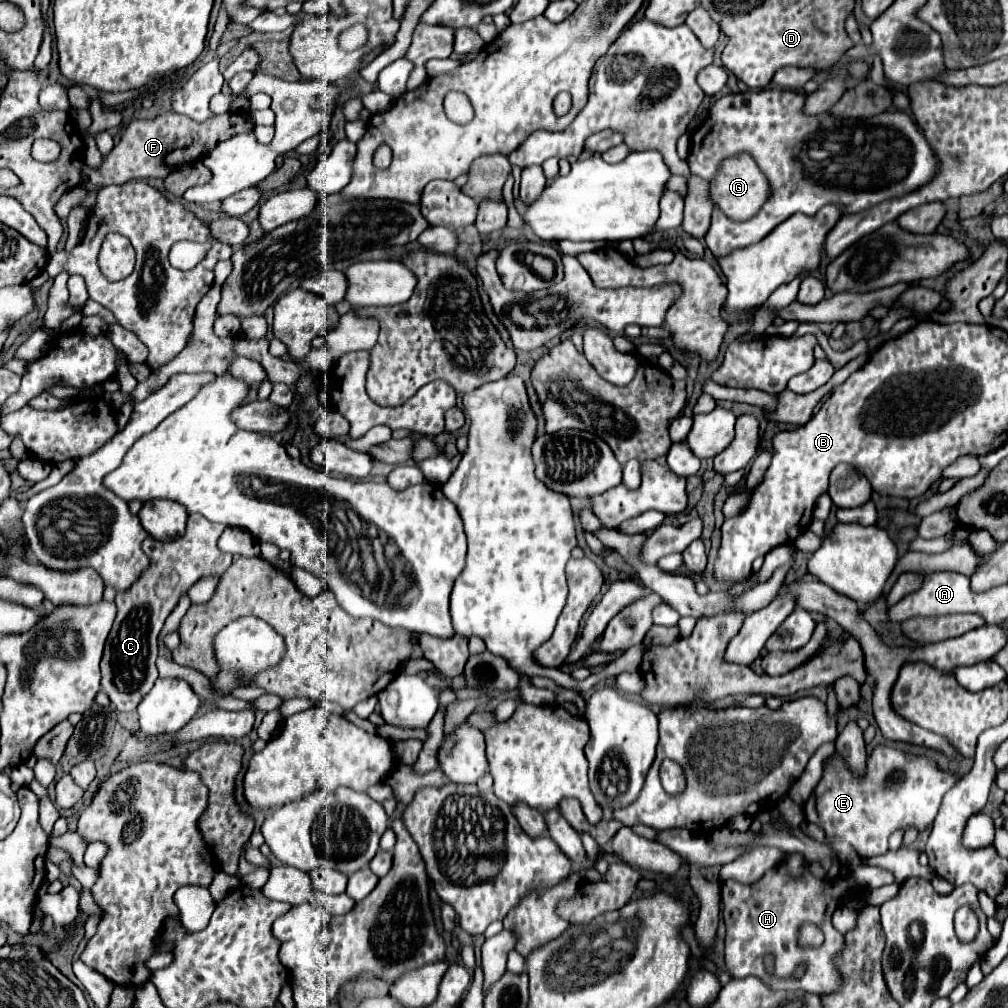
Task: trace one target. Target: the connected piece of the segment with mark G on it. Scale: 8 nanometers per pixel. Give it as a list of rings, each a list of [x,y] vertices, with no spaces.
[[[749,155],[725,159],[719,175],[711,181],[711,201],[719,205],[721,211],[725,211],[725,215],[729,215],[735,221],[745,221],[753,217],[753,213],[761,209],[761,203],[765,203],[767,197],[769,197],[769,183],[761,175],[761,171],[757,171],[757,163],[753,163]]]

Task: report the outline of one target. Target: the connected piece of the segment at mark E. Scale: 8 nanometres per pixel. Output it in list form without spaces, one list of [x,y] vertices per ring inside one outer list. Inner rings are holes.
[[[879,745],[869,755],[867,773],[865,773],[865,779],[861,779],[861,783],[853,783],[853,779],[849,779],[849,775],[845,775],[845,771],[823,771],[819,785],[813,789],[811,797],[805,803],[805,817],[807,817],[807,821],[823,827],[829,837],[833,837],[835,833],[843,833],[863,857],[875,857],[875,855],[883,855],[887,851],[887,839],[895,829],[899,829],[899,827],[905,829],[907,825],[917,825],[921,831],[927,825],[931,825],[937,815],[943,795],[957,781],[959,781],[957,775],[937,769],[937,765],[931,759],[905,755],[893,747]]]

